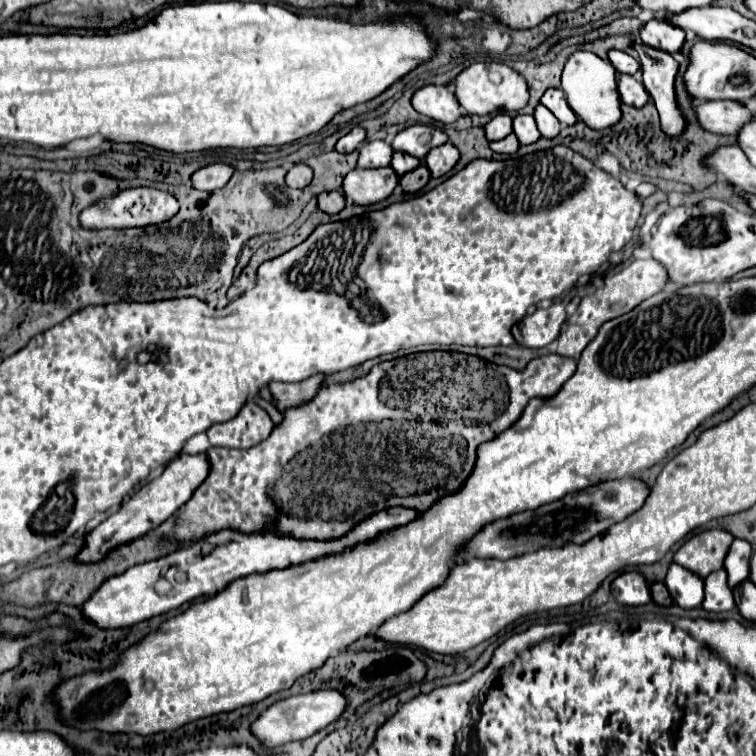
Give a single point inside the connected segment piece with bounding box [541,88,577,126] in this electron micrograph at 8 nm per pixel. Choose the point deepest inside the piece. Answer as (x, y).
(554, 99)

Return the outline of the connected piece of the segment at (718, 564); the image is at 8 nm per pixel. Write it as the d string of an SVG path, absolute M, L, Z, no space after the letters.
M705 530L691 536L673 556L677 564L693 574L707 578L711 572L723 568L723 560L733 542L733 536L725 530Z

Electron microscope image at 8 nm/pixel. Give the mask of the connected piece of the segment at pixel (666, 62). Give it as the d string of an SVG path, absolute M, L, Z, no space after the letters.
M635 40L631 46L639 54L643 86L647 88L659 110L661 130L669 136L679 136L685 128L685 120L677 108L675 90L673 90L675 74L679 70L677 60L671 54L661 52L657 48L649 48L639 40Z

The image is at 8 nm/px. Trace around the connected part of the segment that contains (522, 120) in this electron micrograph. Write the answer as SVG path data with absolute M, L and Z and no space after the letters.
M515 116L513 118L513 134L521 144L533 144L539 140L539 130L533 116Z

